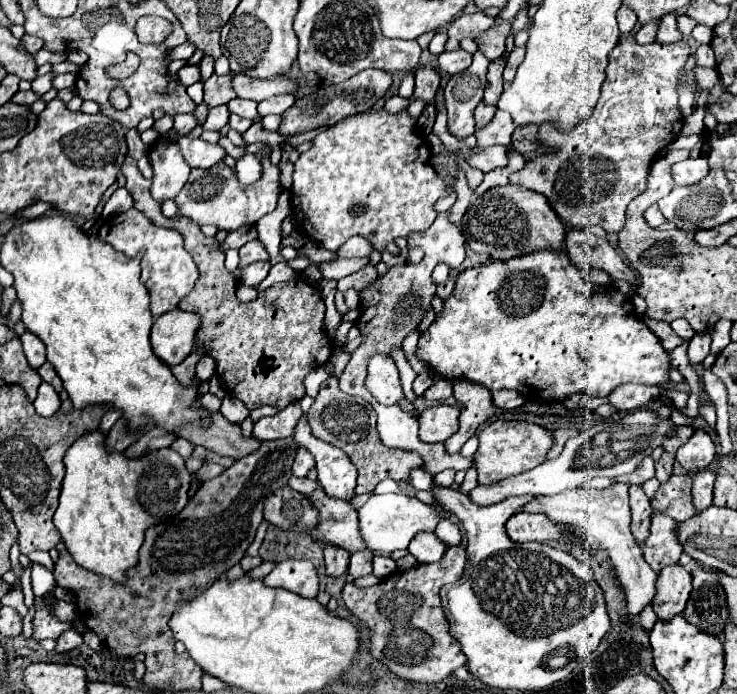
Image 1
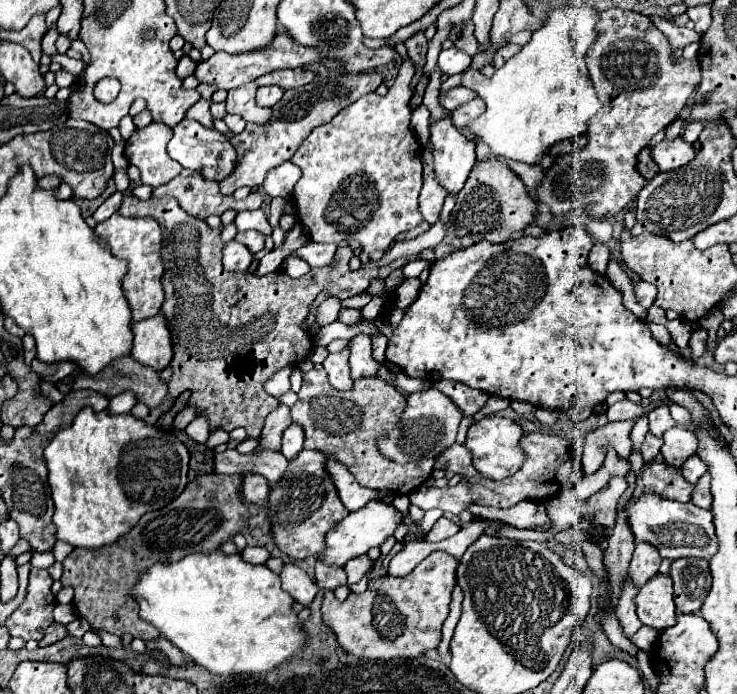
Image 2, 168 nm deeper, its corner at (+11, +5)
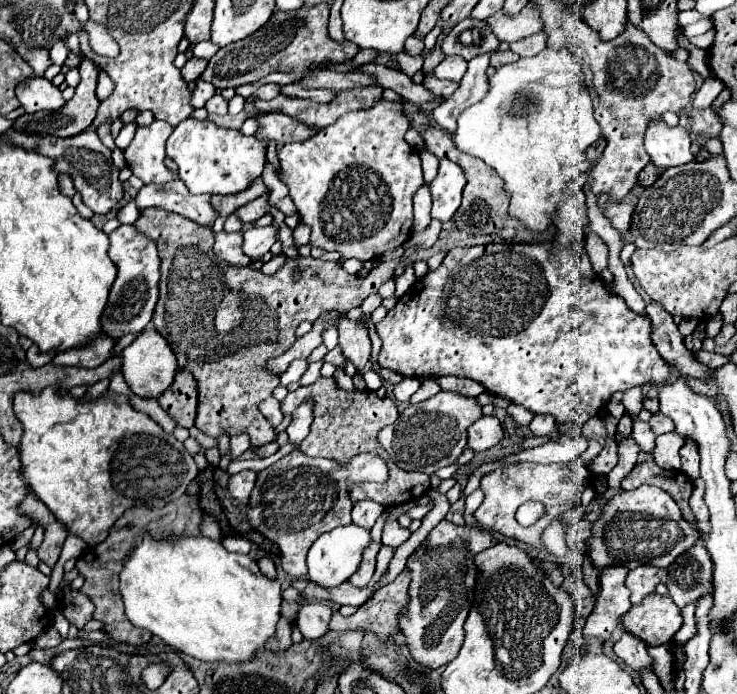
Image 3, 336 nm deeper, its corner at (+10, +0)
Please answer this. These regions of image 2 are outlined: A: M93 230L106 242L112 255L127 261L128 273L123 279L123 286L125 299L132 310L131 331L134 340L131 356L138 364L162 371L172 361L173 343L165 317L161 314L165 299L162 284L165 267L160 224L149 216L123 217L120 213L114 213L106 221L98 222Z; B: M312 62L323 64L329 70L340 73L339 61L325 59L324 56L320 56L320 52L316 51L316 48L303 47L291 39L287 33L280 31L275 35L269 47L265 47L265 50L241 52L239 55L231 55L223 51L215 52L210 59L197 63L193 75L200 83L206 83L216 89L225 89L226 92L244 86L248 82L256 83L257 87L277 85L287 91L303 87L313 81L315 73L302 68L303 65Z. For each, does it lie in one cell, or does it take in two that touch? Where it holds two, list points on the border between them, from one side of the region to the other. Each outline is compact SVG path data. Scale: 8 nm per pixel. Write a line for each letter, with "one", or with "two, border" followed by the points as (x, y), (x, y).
A: two, border (160, 313), (157, 312), (148, 318), (142, 318), (132, 323)
B: two, border (301, 67), (296, 66), (272, 70), (252, 81)

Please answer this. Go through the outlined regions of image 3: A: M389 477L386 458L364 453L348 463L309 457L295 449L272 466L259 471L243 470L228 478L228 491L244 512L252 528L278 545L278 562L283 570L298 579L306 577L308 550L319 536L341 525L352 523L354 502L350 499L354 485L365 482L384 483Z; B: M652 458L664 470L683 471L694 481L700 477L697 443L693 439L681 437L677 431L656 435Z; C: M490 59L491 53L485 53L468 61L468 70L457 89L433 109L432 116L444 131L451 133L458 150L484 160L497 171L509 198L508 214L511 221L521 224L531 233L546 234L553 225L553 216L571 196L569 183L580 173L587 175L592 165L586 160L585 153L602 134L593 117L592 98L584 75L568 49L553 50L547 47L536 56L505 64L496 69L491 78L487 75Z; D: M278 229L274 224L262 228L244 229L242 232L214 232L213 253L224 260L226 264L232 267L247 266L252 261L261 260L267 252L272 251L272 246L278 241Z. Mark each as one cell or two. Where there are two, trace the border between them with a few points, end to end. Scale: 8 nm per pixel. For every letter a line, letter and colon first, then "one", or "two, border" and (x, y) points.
A: two, border (257, 474), (247, 503), (243, 506)
B: two, border (685, 438), (684, 444), (679, 449), (680, 470)
C: two, border (488, 77), (486, 93), (480, 100), (469, 105), (458, 116), (457, 126), (453, 134)
D: two, border (242, 232), (241, 249), (251, 261)

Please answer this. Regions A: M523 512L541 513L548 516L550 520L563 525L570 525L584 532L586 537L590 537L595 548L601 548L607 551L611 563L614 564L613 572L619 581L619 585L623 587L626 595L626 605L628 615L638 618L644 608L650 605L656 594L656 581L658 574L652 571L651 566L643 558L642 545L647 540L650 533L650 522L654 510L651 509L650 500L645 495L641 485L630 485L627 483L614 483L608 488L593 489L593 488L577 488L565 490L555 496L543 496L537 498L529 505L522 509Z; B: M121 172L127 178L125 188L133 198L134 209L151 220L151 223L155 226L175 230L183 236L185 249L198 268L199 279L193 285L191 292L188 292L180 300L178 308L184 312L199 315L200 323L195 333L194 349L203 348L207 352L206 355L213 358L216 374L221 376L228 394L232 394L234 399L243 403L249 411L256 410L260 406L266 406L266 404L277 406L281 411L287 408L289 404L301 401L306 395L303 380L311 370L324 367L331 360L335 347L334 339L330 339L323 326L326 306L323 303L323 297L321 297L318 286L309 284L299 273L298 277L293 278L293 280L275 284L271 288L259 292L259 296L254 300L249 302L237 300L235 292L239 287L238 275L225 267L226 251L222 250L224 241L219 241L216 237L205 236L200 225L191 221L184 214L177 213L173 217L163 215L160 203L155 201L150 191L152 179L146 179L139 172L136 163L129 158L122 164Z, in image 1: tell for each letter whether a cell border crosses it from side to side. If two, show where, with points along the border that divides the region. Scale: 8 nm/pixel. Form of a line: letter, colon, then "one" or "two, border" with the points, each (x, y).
A: two, border (630, 485), (627, 490), (630, 512), (629, 529), (635, 541), (641, 545)
B: one

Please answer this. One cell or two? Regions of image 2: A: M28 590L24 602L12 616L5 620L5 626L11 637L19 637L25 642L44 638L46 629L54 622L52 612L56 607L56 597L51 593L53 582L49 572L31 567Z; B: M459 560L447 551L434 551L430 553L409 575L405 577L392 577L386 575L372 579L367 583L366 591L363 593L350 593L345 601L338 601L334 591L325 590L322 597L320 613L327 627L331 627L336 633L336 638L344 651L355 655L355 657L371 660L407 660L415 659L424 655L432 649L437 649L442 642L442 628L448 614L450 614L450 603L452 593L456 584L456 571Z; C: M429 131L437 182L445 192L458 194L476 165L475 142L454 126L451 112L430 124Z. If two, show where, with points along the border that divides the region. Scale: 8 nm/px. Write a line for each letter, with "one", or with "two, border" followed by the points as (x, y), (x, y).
A: one
B: one
C: one

